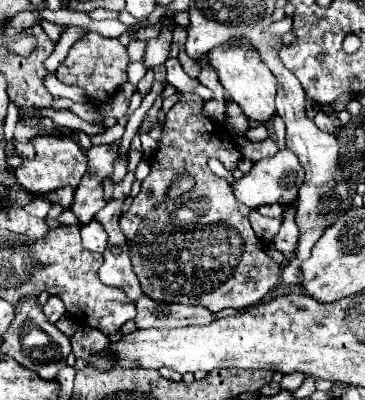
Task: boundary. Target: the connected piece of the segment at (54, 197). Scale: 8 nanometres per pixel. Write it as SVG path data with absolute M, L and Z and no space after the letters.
M65 186L65 188L57 188L57 190L53 190L53 192L47 192L47 198L49 198L49 202L53 202L53 204L61 204L63 208L71 208L73 192L75 192L73 188Z

